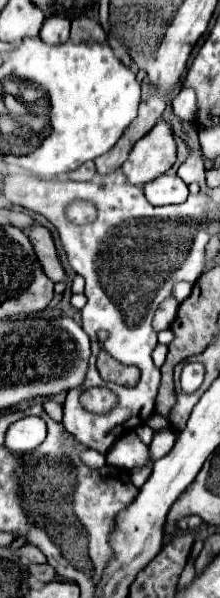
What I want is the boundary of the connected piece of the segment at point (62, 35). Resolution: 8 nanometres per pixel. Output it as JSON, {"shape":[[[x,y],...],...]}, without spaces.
{"shape":[[[62,16],[48,18],[40,30],[40,38],[46,44],[62,44],[68,40],[68,34],[70,34],[70,20]]]}

